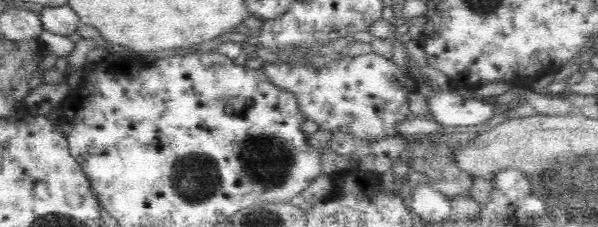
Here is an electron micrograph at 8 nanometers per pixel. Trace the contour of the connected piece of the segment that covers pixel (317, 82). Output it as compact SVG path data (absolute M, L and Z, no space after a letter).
M375 52L359 56L345 56L327 66L291 66L277 61L262 67L267 78L283 90L289 90L299 102L305 119L315 121L321 130L353 134L363 143L396 135L396 124L409 118L408 93L415 92L413 77L406 75L399 81L387 77L385 58Z

